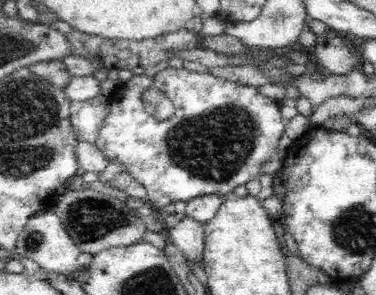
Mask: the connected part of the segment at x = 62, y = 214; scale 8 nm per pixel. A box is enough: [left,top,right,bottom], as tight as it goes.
[52,189,147,255]

